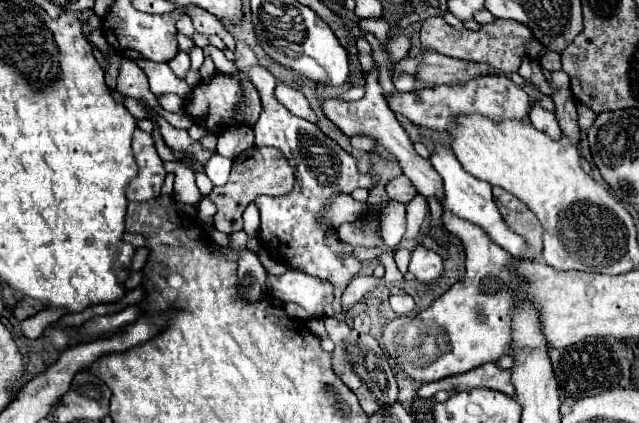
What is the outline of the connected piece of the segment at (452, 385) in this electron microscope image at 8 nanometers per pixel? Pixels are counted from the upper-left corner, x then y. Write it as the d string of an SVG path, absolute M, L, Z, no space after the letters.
M482 364L476 370L468 370L466 374L456 374L456 376L436 380L432 384L424 384L418 388L418 396L432 398L438 390L462 392L462 390L474 390L474 388L488 388L488 390L498 390L502 394L514 396L510 370L500 370L498 366L492 366L492 364Z

